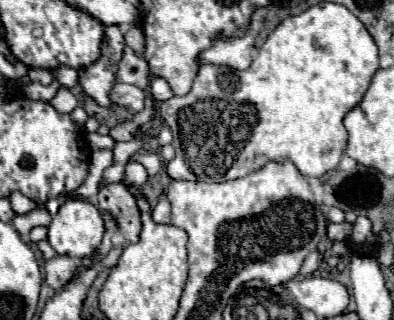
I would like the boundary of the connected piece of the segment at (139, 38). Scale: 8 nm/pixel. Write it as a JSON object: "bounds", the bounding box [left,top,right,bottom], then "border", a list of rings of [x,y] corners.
{"bounds":[124,27,144,55],"border":[[[130,27],[130,31],[126,31],[124,39],[138,55],[144,51],[144,33],[142,33],[140,27]]]}

